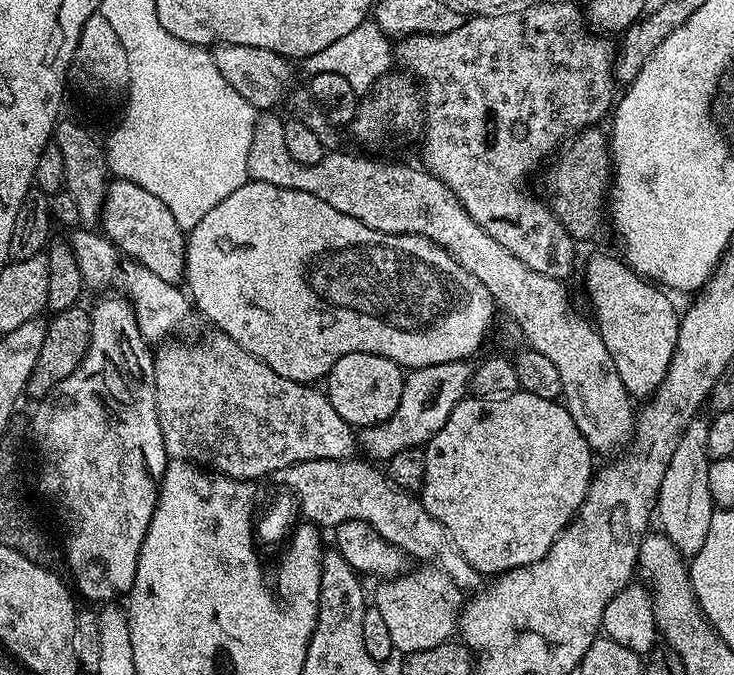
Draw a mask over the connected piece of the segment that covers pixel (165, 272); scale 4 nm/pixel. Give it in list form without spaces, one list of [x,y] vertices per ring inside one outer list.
[[[113,179],[104,193],[104,208],[100,211],[98,224],[103,235],[123,255],[125,252],[129,261],[150,270],[150,274],[158,274],[162,282],[179,285],[185,279],[188,249],[185,229],[174,222],[174,214],[170,214],[170,209],[160,199],[154,198],[150,190],[142,190],[142,186],[129,180]]]

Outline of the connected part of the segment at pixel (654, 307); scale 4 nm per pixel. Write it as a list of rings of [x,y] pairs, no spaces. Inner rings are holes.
[[[612,256],[589,258],[588,265],[584,268],[584,288],[588,291],[588,300],[592,303],[593,314],[596,315],[595,327],[599,331],[602,342],[606,342],[606,350],[610,350],[610,358],[614,358],[614,366],[626,386],[629,397],[651,396],[656,391],[656,387],[666,378],[666,370],[670,366],[670,358],[678,342],[680,316],[678,308],[676,312],[671,298],[668,297],[671,295],[657,287],[653,281],[638,275],[623,259],[615,260]]]

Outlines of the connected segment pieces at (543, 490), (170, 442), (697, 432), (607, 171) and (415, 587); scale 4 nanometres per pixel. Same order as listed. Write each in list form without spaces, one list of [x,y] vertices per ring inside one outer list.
[[[523,390],[512,392],[509,396],[501,396],[499,400],[481,400],[479,398],[460,400],[458,406],[454,406],[450,418],[446,418],[446,426],[442,426],[442,430],[438,430],[438,434],[434,434],[434,438],[428,441],[424,448],[424,457],[426,458],[426,474],[424,475],[424,485],[420,487],[418,493],[420,501],[424,503],[426,510],[430,510],[430,514],[434,518],[438,518],[438,522],[442,522],[442,526],[448,531],[454,546],[458,546],[458,550],[464,555],[466,562],[470,562],[470,566],[474,566],[482,574],[509,572],[541,560],[550,550],[550,546],[554,546],[554,542],[560,536],[560,531],[576,519],[576,512],[586,498],[594,475],[593,450],[586,442],[584,435],[578,430],[574,418],[570,418],[563,403],[560,400],[538,398],[538,394],[530,394]]]
[[[219,330],[209,331],[209,336],[205,338],[204,344],[192,344],[187,348],[184,344],[172,344],[164,342],[155,349],[154,363],[156,365],[156,409],[158,410],[158,422],[162,430],[164,448],[168,451],[169,457],[176,462],[191,462],[197,466],[207,466],[209,469],[221,472],[225,478],[252,482],[255,476],[271,477],[278,470],[282,470],[291,464],[298,462],[310,462],[311,460],[346,460],[355,457],[358,452],[358,438],[354,433],[353,425],[345,422],[334,410],[334,406],[328,401],[327,395],[320,392],[319,387],[312,384],[299,384],[296,380],[282,378],[282,374],[274,374],[266,362],[253,354],[242,350],[234,338],[230,338],[225,332]]]
[[[703,418],[691,420],[686,426],[674,450],[674,458],[670,458],[666,474],[662,474],[662,486],[656,499],[655,515],[658,517],[658,524],[660,520],[659,527],[685,558],[694,557],[698,550],[702,550],[702,542],[706,542],[706,530],[710,530],[710,518],[714,511],[708,473],[708,426],[709,421]]]
[[[603,127],[585,128],[551,161],[552,169],[544,180],[548,191],[546,203],[557,218],[564,223],[573,240],[592,240],[606,228],[606,201],[614,179],[610,136]]]
[[[416,566],[413,572],[405,571],[399,576],[385,579],[384,584],[376,592],[374,607],[382,614],[382,619],[386,621],[386,627],[390,629],[390,642],[397,653],[411,654],[430,650],[439,644],[447,644],[453,639],[458,628],[460,610],[462,607],[462,592],[456,587],[441,568],[431,566]]]

